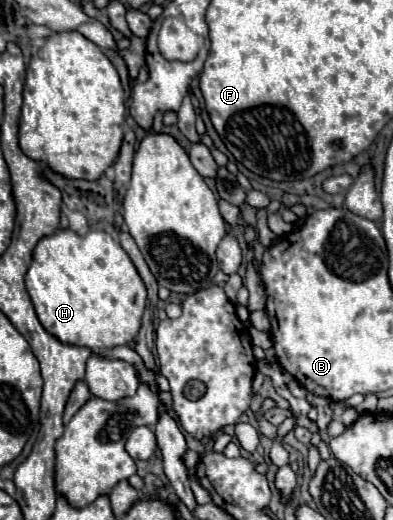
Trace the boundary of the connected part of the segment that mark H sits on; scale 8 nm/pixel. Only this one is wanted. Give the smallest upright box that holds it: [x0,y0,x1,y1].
[25,227,145,349]

